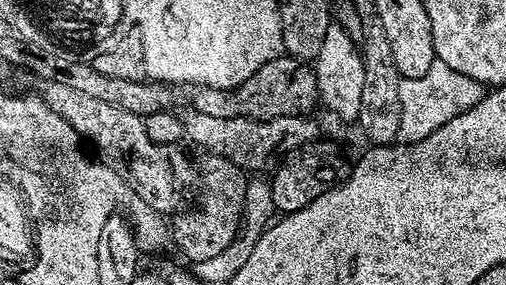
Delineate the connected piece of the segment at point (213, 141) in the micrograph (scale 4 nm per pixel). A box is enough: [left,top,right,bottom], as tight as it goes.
[179,108,319,172]

